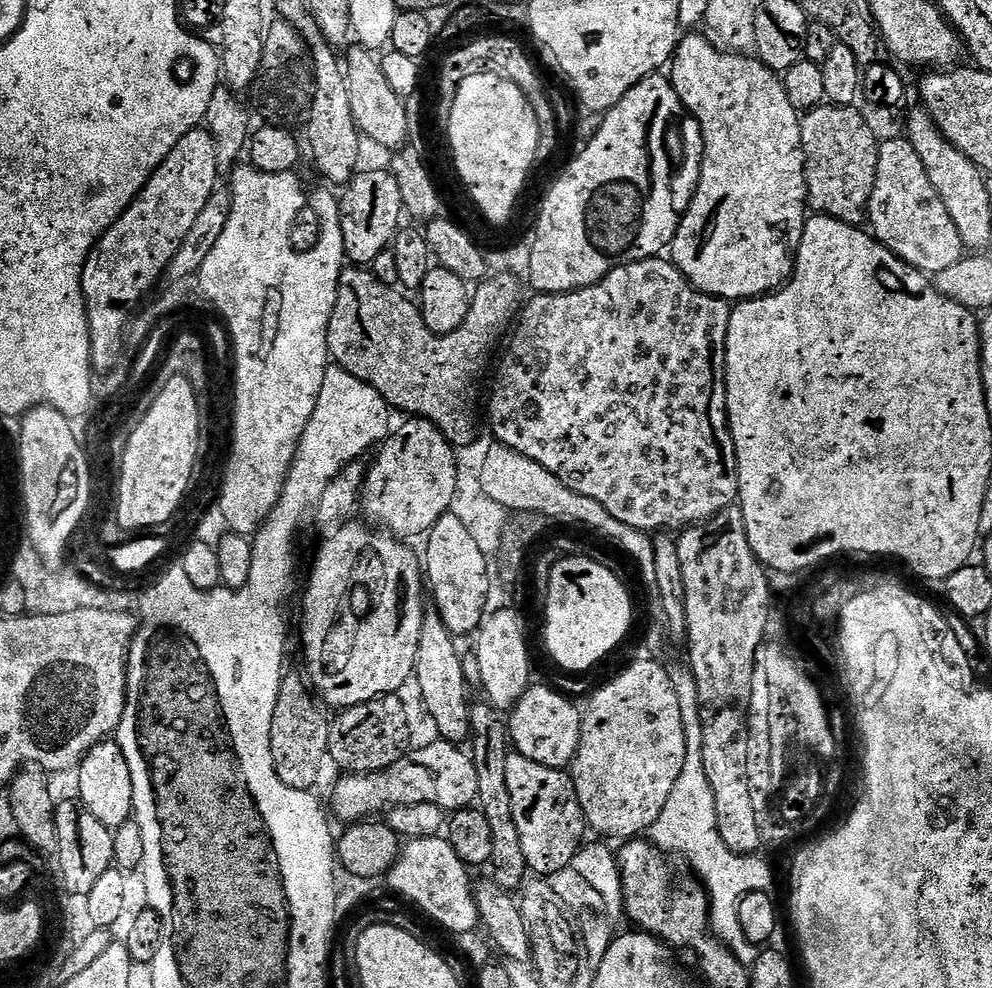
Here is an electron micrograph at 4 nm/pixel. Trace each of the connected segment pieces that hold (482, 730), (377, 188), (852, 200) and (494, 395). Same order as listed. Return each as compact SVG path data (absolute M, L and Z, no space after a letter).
M486 702L478 705L475 703L471 707L470 745L472 744L472 748L470 747L470 755L475 762L475 770L478 772L477 801L484 817L490 822L490 830L493 831L494 854L490 862L496 870L492 873L492 878L500 887L516 892L523 887L529 867L525 862L518 828L514 823L510 790L506 781L506 758L510 754L510 737L507 723L500 716L501 713Z
M363 169L353 176L345 187L345 194L340 202L340 220L343 226L343 244L347 259L357 267L369 267L382 254L382 252L391 247L393 240L399 231L404 218L404 204L402 194L398 187L396 178L389 169L366 170Z
M824 102L812 111L805 111L800 122L809 207L819 215L857 226L866 218L874 178L878 174L881 145L870 130L865 113L858 109Z
M668 258L635 260L633 264L618 266L596 284L585 288L533 297L519 313L516 333L514 328L512 341L504 352L504 361L496 372L492 393L488 396L488 424L496 435L495 439L510 450L538 462L538 466L550 470L550 474L567 488L598 502L598 506L605 508L615 520L637 528L639 532L660 534L665 530L683 530L733 507L740 494L740 475L736 469L734 438L728 425L728 395L724 381L726 338L732 317L729 301L698 291Z

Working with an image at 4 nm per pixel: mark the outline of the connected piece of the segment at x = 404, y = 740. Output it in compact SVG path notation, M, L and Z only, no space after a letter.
M399 693L379 696L368 703L341 711L329 725L328 754L343 773L378 772L396 765L407 757L412 732L410 714Z

